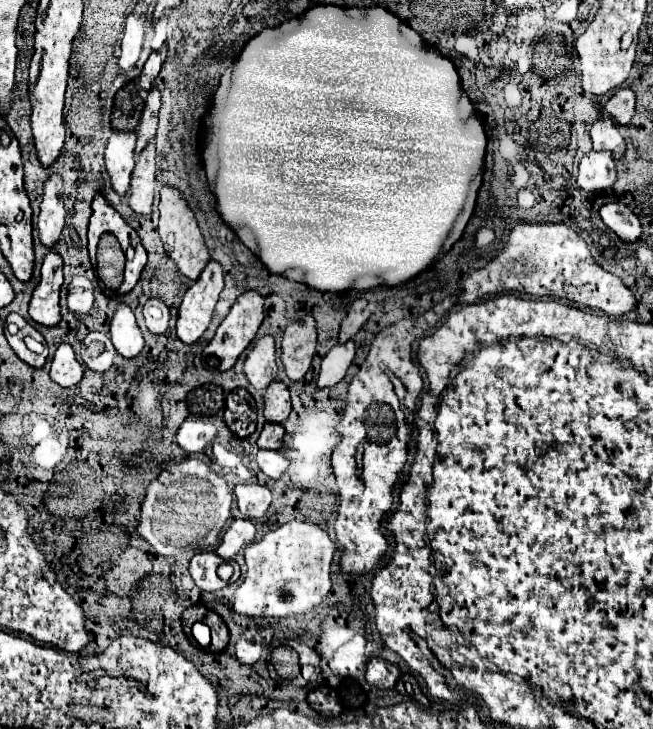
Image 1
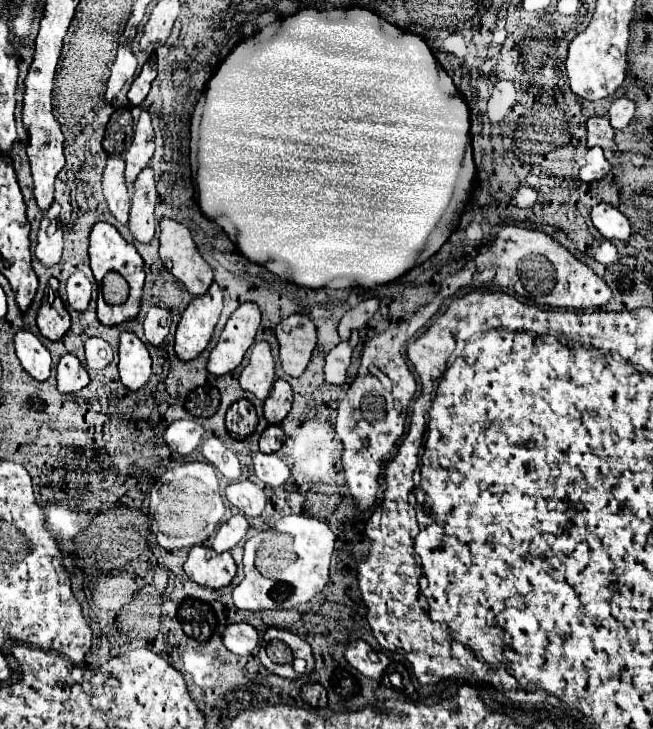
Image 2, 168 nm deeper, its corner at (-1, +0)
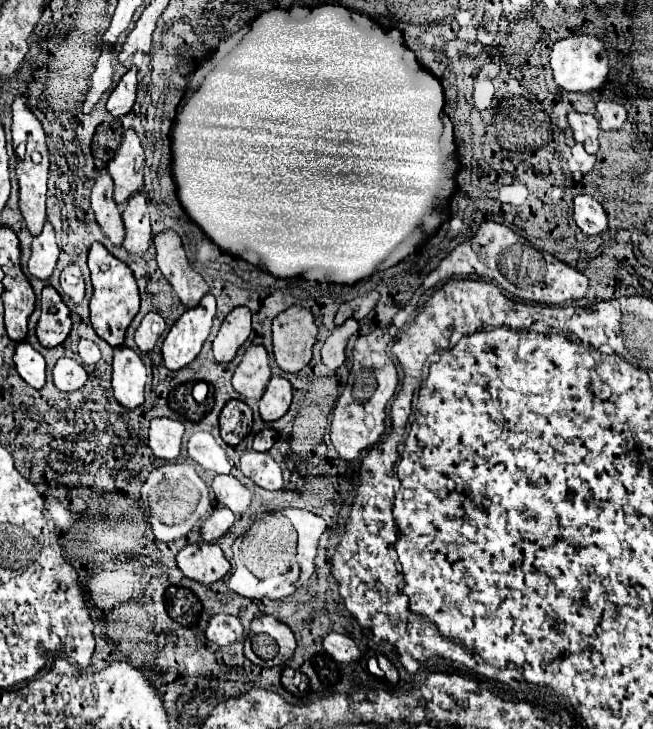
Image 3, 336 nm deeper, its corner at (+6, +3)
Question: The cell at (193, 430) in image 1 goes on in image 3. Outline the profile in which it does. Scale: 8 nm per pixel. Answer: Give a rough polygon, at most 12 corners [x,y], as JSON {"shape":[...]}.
{"shape":[[172,418],[150,422],[148,446],[156,458],[176,460],[184,426]]}

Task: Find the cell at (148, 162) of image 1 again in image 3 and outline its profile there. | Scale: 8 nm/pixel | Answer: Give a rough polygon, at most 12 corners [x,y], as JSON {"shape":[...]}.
{"shape":[[142,192],[126,202],[124,248],[148,252],[150,214]]}

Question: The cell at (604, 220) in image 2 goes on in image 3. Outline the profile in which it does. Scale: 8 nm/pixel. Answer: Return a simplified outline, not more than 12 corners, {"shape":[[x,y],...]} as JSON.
{"shape":[[588,194],[574,198],[574,222],[584,234],[608,228],[608,216]]}

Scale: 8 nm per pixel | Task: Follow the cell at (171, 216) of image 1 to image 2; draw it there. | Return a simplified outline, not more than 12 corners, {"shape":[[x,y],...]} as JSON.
{"shape":[[161,219],[163,265],[203,295],[213,271],[197,251],[189,229]]}

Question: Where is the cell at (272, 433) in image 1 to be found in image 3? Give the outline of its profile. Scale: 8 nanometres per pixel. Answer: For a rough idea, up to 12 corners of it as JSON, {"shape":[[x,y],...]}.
{"shape":[[270,428],[254,436],[254,450],[268,452],[278,434]]}

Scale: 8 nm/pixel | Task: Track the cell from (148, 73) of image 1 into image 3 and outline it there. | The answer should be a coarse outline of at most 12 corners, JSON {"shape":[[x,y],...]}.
{"shape":[[136,68],[112,90],[106,110],[126,116],[136,100]]}

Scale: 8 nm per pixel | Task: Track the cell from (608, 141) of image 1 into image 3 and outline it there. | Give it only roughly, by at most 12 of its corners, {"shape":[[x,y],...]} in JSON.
{"shape":[[568,112],[574,140],[588,154],[598,152],[598,120]]}

